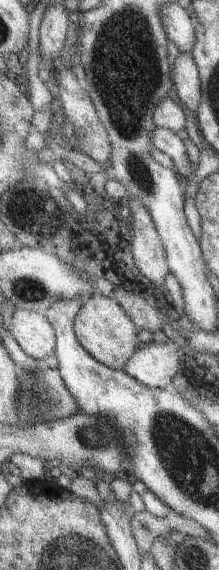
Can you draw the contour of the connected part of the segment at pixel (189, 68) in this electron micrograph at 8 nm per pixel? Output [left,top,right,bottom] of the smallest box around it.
[171,52,202,112]

